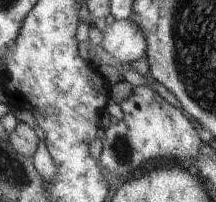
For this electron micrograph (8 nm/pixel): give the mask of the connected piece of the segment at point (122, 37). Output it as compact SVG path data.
M129 18L112 21L102 29L102 42L99 44L116 59L118 64L134 63L147 55L145 36L138 25Z

